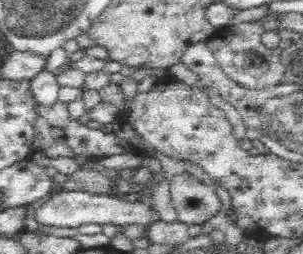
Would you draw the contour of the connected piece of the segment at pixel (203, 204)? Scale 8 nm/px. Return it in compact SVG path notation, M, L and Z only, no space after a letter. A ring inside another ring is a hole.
M182 172L181 174L171 176L167 183L176 215L183 224L187 224L189 227L191 225L203 224L219 212L221 202L219 197L217 197L217 193L215 193L215 188L205 184L199 176Z

